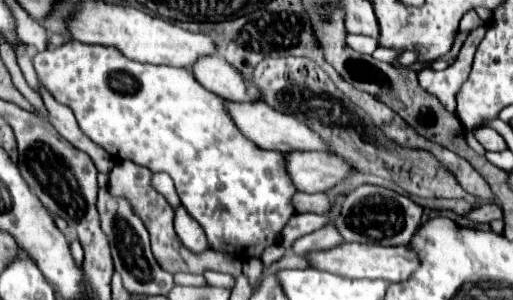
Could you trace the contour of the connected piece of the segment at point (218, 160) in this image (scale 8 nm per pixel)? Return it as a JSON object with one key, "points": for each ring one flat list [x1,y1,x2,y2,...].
{"points":[[70,40,64,46,58,48,48,48,46,52,38,52,34,56,34,68,36,74,40,78,40,82,52,92,52,96,60,102,72,108,76,122,80,126,80,130,98,146,102,146,106,152,110,152,116,158,124,158,130,162,136,162,138,166,146,166,152,172,166,172,170,174,170,178,174,180,176,192,180,196,182,206,188,210,188,214,192,218,196,218,196,222,202,226,204,234,206,234,206,242,208,242,208,250,216,250,216,252,236,252,236,254,244,254,246,258,256,256,260,258,262,252,268,246,274,246,274,242,278,242,284,226,288,224,288,220,296,214,294,206,292,206,292,194,296,194,296,188,292,186,292,182,288,182,288,172,284,170,284,154,282,152,274,152,274,150,262,150,258,148,252,140,244,138,244,134,240,134,240,130,236,130,236,124,232,122,232,116,228,114,228,108,224,108,224,98,212,94,210,90,206,90,200,82,196,82,194,74,190,70,184,68,174,68,174,66,154,66,154,64,142,64,130,58,124,58,118,50,110,48,110,46,94,46,94,44,82,44,78,40]]}

